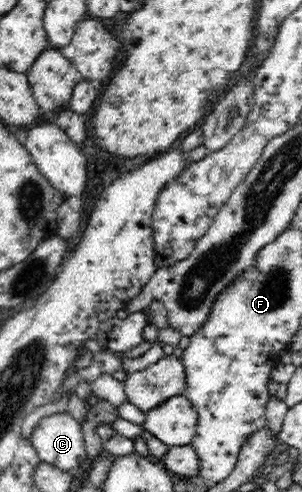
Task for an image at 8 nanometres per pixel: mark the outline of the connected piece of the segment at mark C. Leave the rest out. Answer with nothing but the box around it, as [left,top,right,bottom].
[30,413,87,471]

